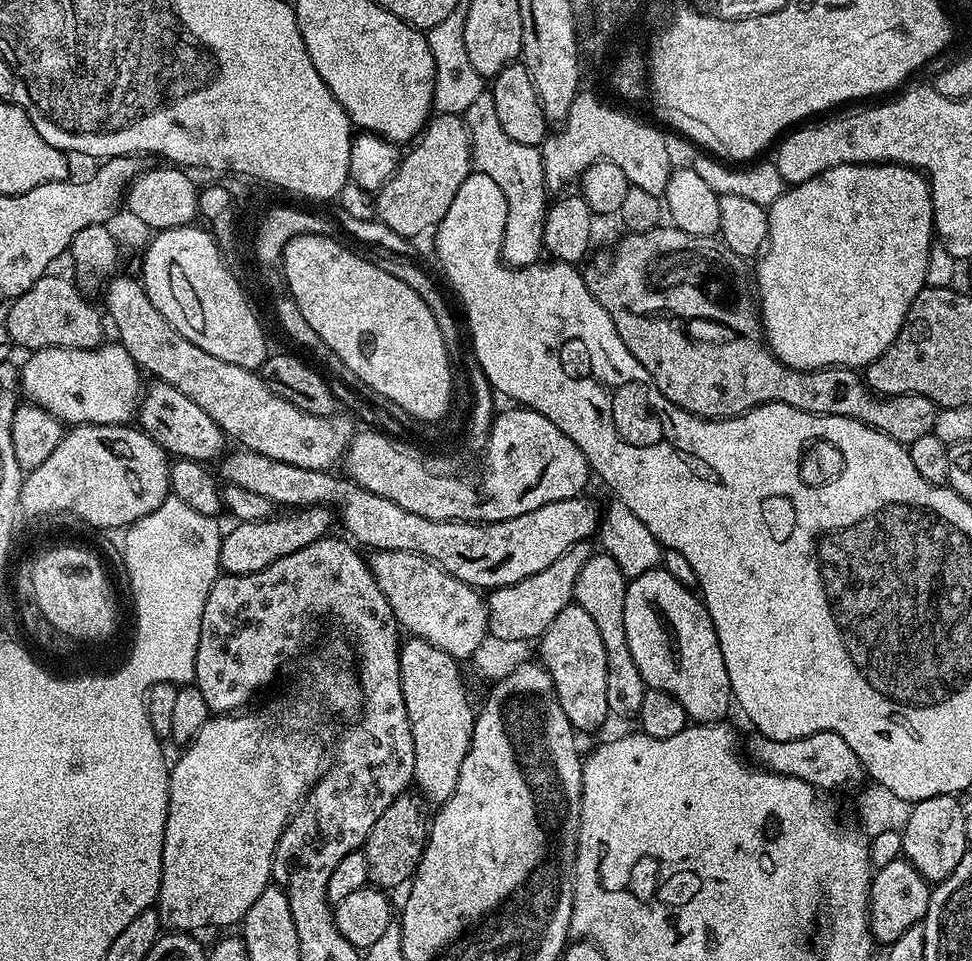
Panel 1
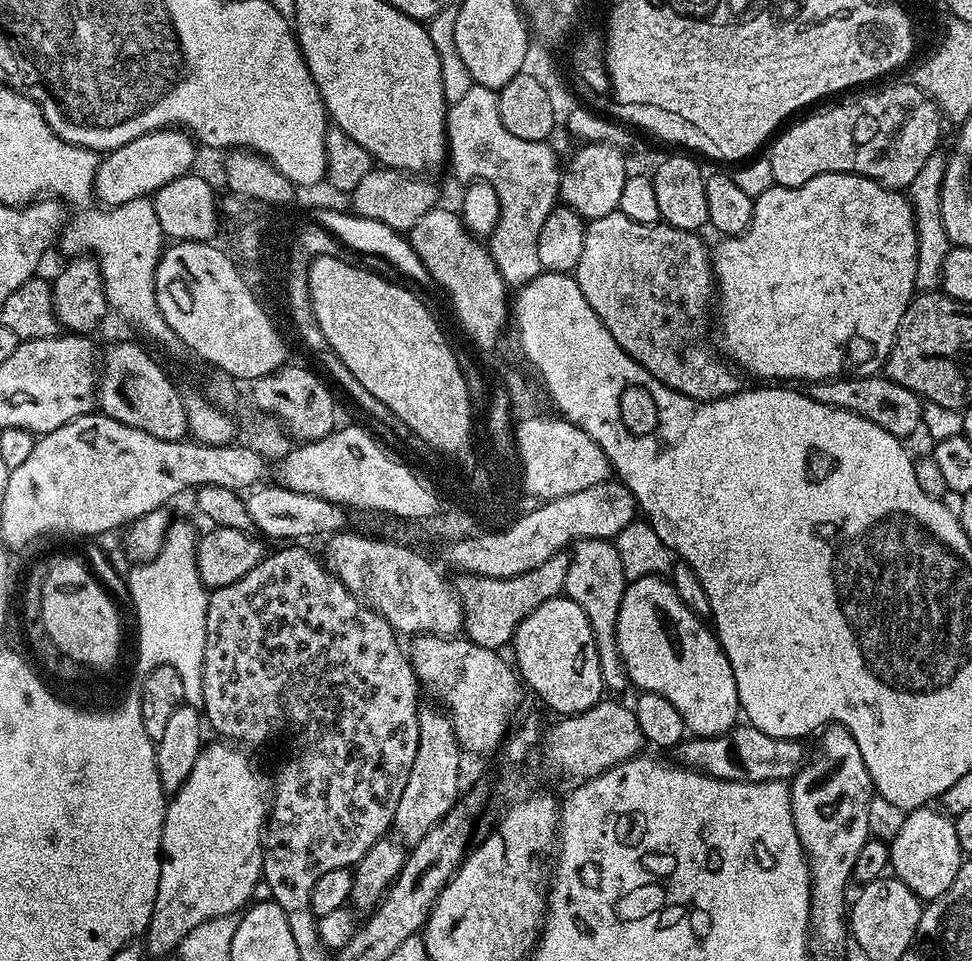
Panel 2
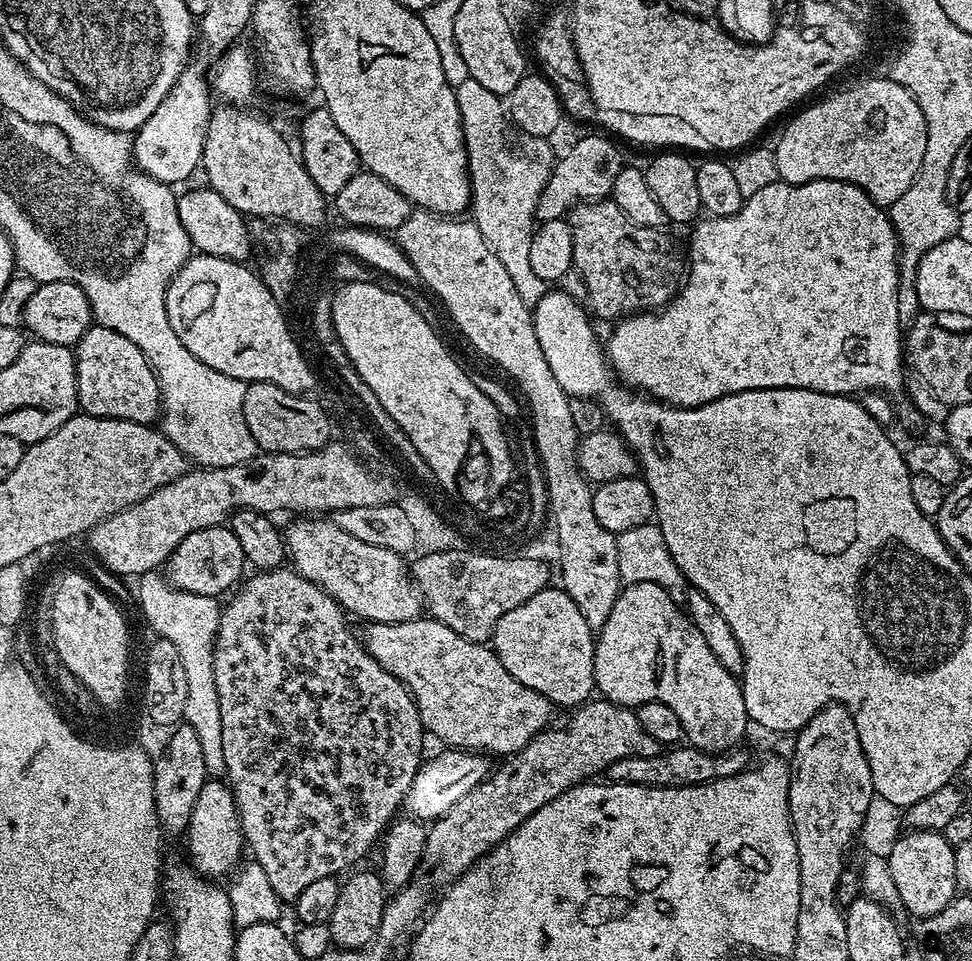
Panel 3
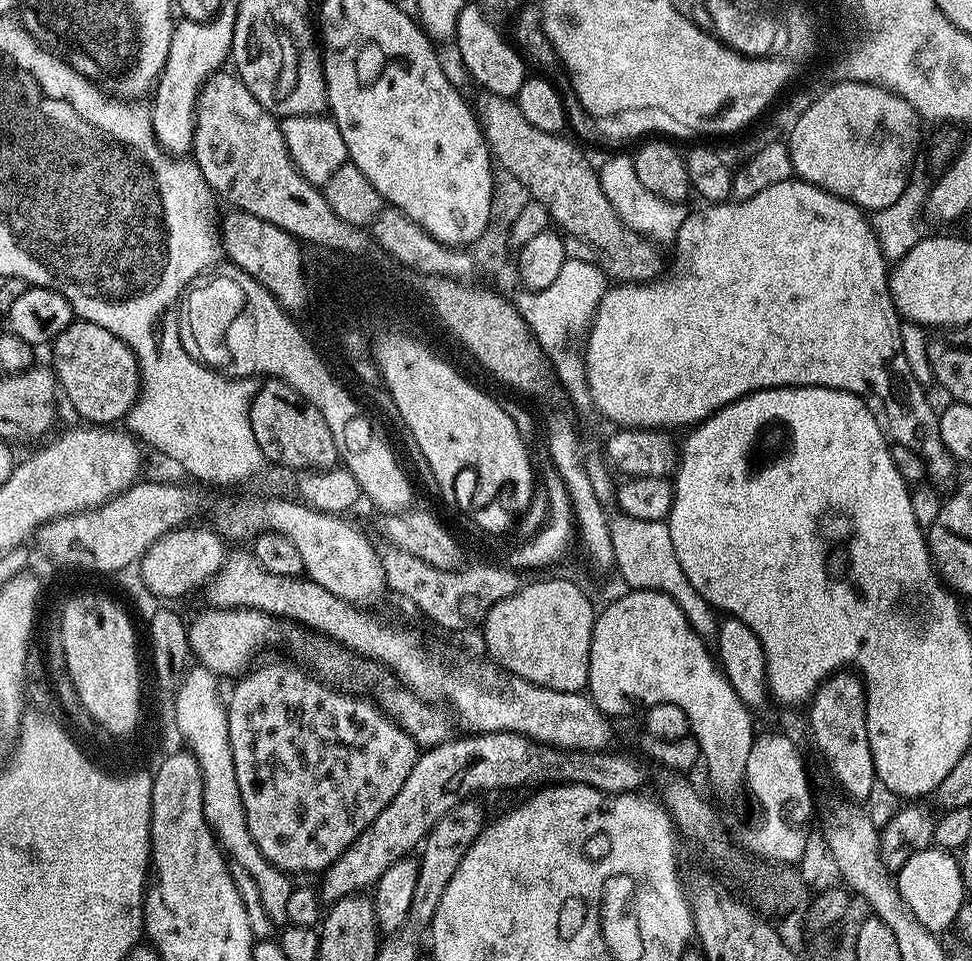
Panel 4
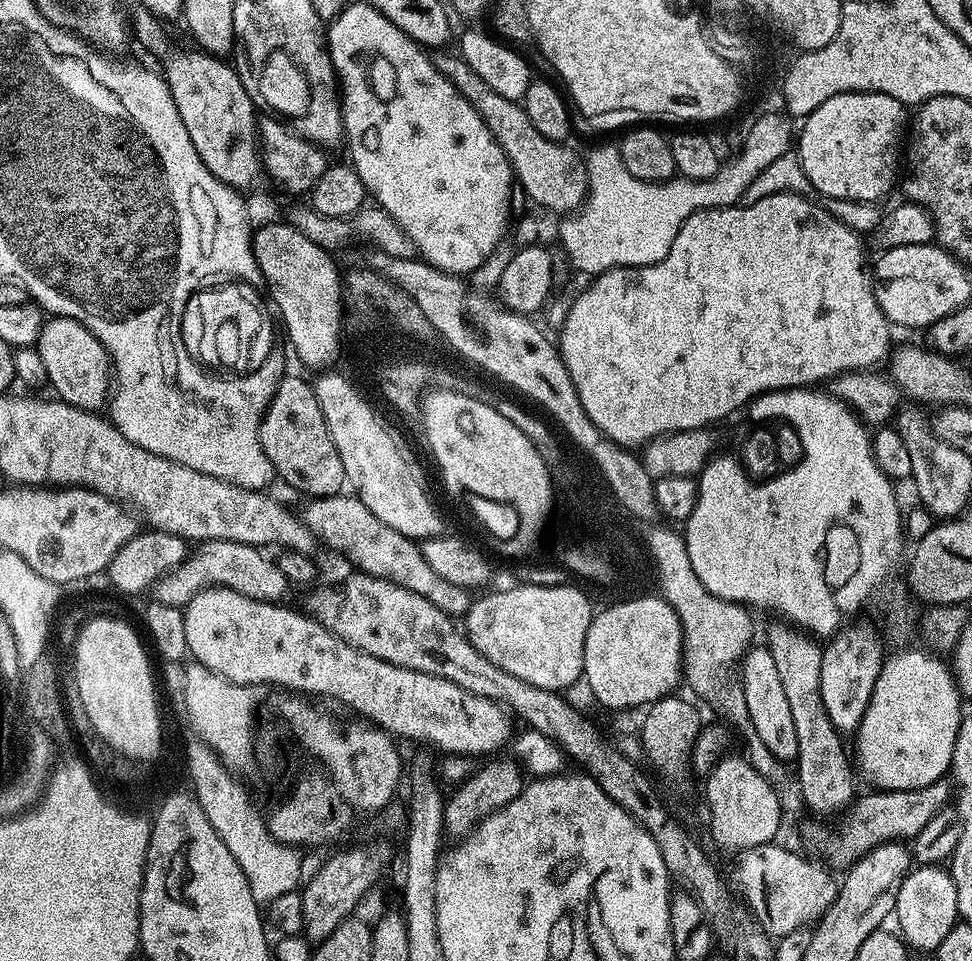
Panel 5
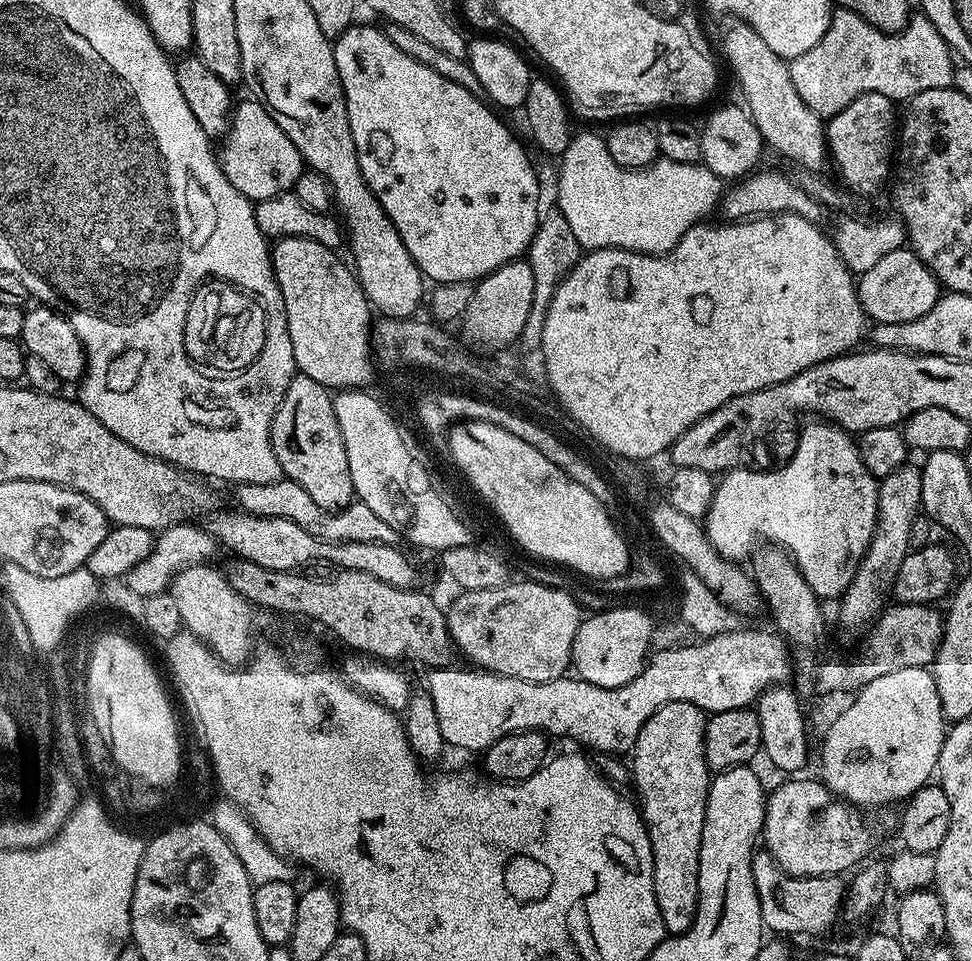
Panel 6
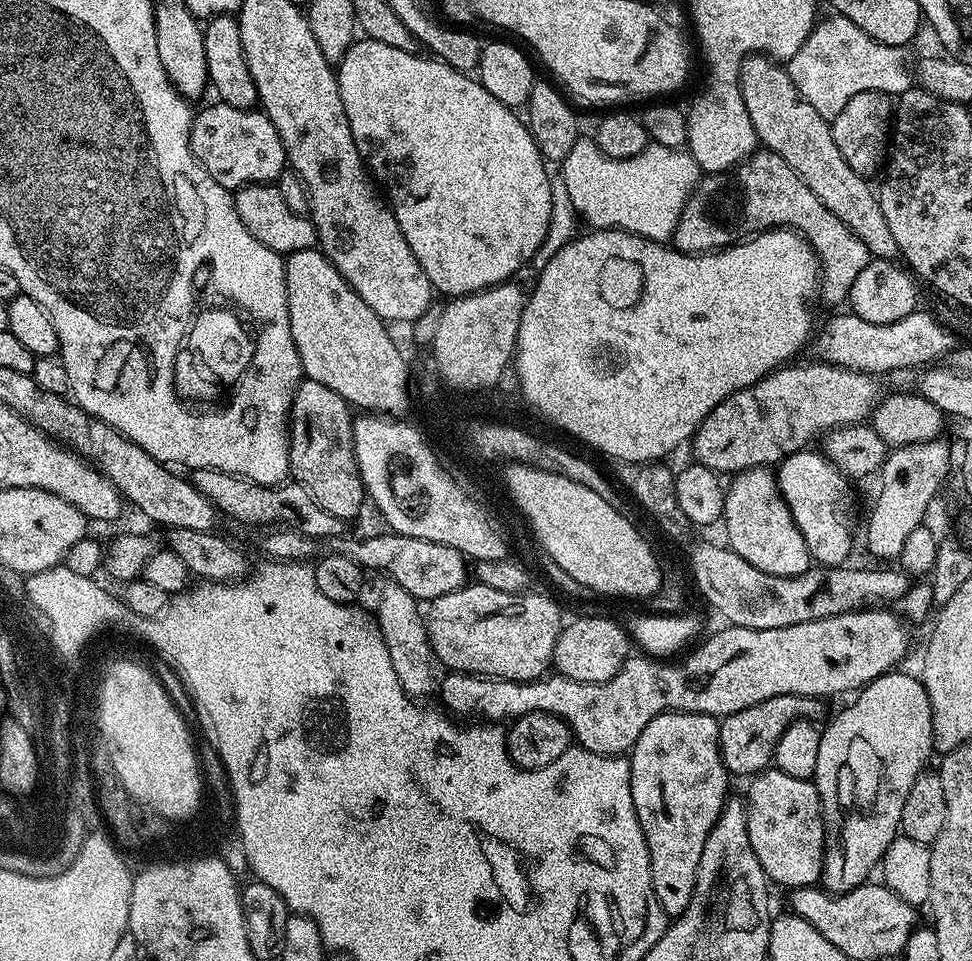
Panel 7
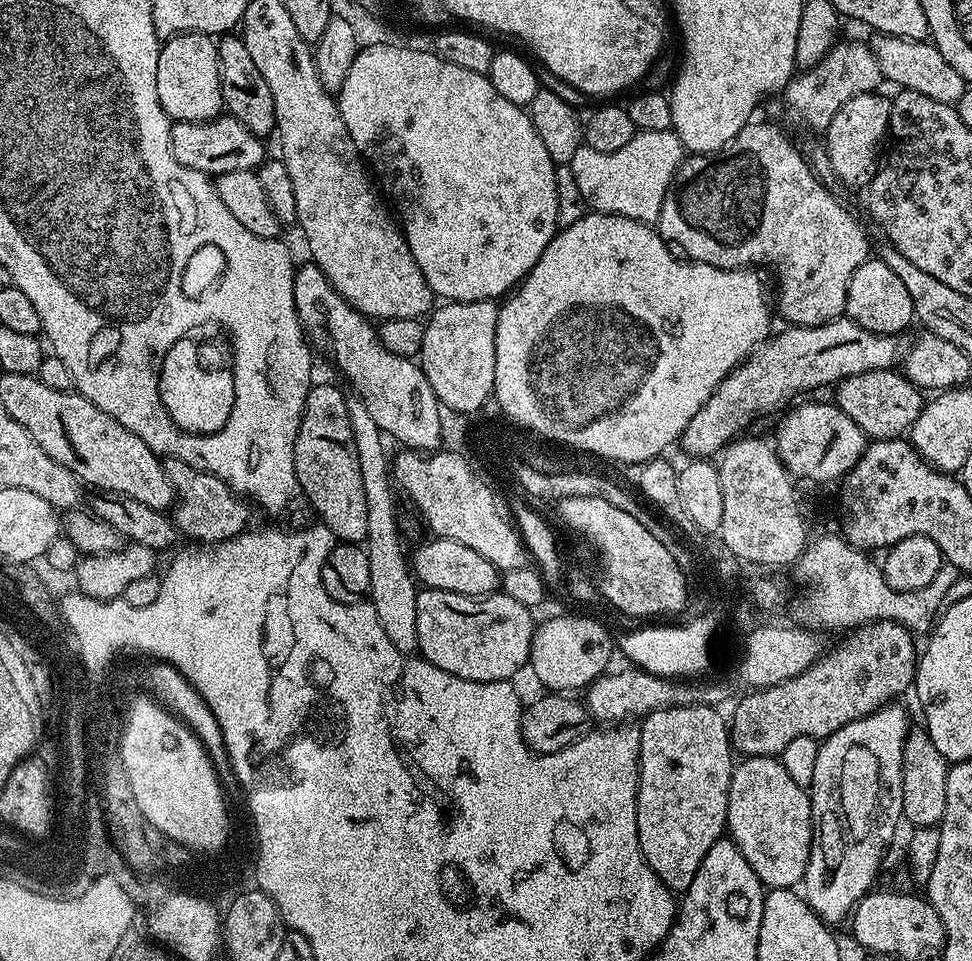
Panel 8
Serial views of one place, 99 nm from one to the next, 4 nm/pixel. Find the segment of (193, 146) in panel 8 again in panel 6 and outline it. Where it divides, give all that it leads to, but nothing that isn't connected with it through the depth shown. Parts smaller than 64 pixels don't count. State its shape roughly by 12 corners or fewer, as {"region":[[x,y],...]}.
{"region":[[255,98],[218,144],[222,174],[253,202],[291,192],[298,146]]}

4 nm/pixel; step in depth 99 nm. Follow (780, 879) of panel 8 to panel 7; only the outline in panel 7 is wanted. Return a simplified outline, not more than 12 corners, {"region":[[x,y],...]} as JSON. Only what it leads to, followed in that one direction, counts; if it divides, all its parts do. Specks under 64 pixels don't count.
{"region":[[775,766],[746,795],[754,858],[785,890],[819,885],[815,783]]}

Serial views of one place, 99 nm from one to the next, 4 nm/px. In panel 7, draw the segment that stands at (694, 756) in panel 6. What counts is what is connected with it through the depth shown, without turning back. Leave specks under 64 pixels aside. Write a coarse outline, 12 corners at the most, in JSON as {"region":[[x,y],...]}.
{"region":[[663,712],[630,794],[665,917],[694,898],[729,799],[720,720]]}

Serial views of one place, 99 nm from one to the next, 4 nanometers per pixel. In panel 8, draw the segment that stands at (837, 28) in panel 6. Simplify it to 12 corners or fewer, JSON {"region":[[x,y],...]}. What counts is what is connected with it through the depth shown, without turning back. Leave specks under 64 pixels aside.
{"region":[[837,42],[782,96],[826,130],[882,77],[868,44]]}

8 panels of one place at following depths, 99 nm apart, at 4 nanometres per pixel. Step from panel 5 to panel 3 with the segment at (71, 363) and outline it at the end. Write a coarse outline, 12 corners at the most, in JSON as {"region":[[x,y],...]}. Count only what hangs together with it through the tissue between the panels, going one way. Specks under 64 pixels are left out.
{"region":[[93,323],[74,346],[81,413],[149,426],[150,362]]}

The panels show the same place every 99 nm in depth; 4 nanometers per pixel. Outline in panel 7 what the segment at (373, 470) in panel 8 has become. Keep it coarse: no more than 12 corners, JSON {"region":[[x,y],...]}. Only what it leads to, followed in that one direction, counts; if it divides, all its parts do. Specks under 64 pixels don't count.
{"region":[[387,581],[374,620],[413,701],[438,675],[419,601]]}

